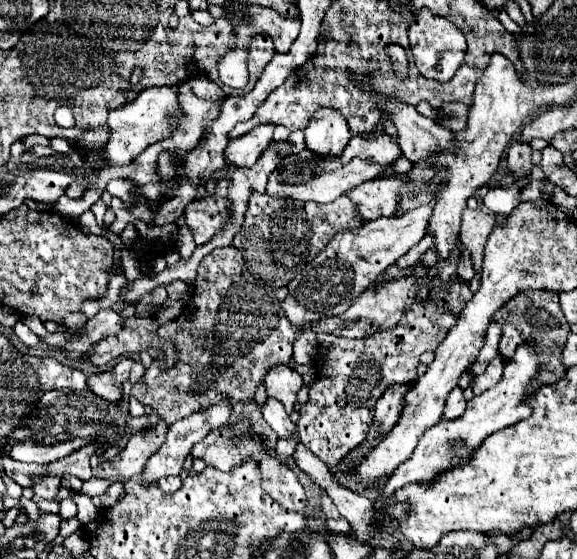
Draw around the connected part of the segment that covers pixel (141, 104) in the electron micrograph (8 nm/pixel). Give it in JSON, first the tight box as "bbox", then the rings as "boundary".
{"bbox":[86,86,184,168],"boundary":[[[150,86],[138,94],[138,98],[130,104],[124,104],[110,112],[108,126],[110,126],[110,140],[106,148],[98,154],[96,150],[86,154],[86,160],[92,168],[102,168],[108,164],[122,166],[130,164],[138,154],[142,154],[150,144],[166,140],[174,134],[174,128],[182,122],[184,112],[178,104],[178,86]]]}

